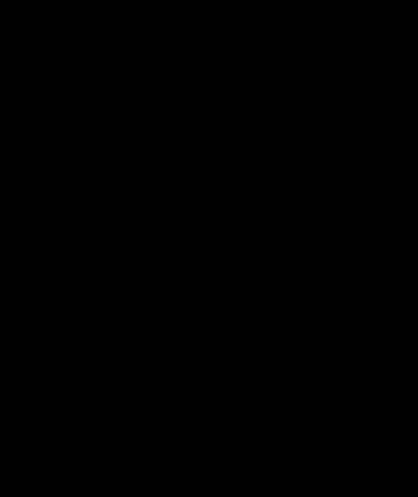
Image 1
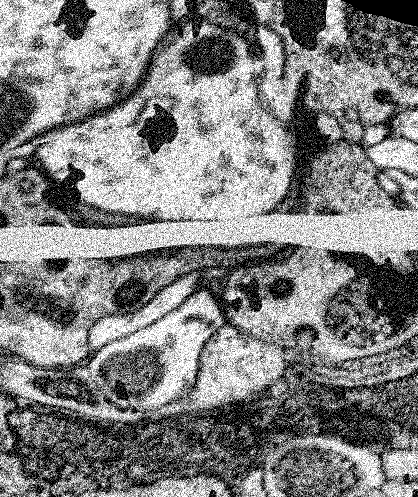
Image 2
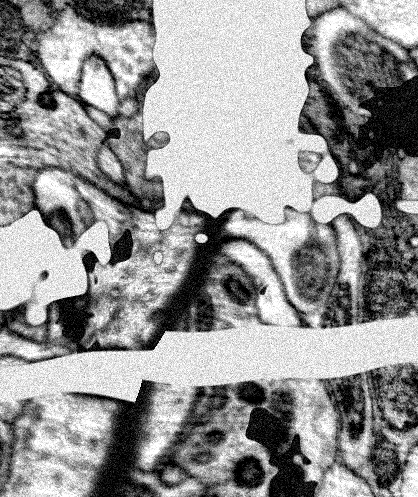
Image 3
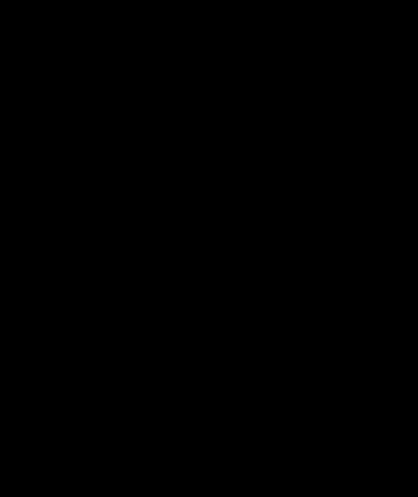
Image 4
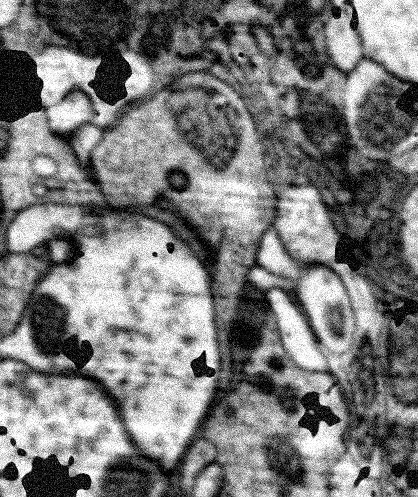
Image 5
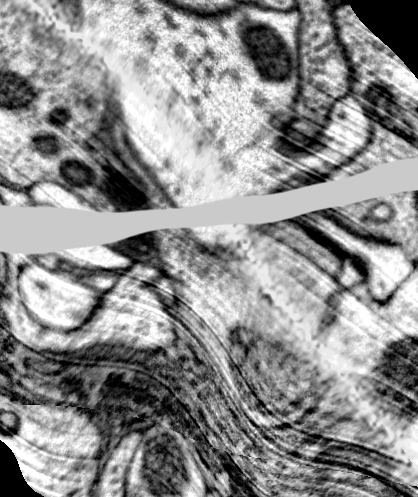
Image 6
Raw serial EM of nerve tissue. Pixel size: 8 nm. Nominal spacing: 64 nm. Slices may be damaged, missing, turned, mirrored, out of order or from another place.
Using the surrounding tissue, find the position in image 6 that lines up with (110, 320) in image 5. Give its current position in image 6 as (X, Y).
(221, 94)

